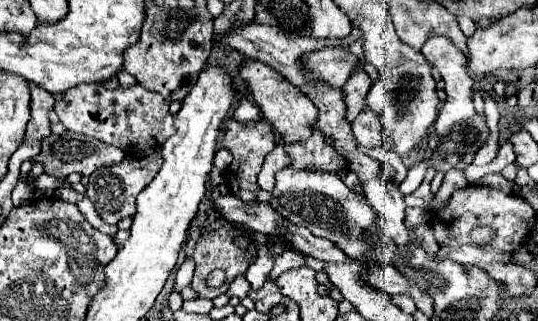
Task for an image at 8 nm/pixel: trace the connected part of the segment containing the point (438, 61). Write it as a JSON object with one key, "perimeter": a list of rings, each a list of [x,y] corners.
{"perimeter":[[[431,34],[427,38],[427,42],[421,46],[421,54],[427,58],[427,62],[431,62],[439,70],[439,74],[441,74],[441,78],[445,82],[447,100],[445,100],[445,106],[441,108],[441,114],[439,114],[439,118],[435,122],[435,130],[437,130],[437,136],[441,140],[443,136],[447,136],[451,132],[453,126],[457,126],[459,122],[465,122],[465,120],[469,120],[473,116],[473,112],[475,112],[473,102],[471,102],[473,80],[467,74],[467,68],[465,68],[467,60],[465,60],[463,52],[453,44],[451,38],[445,38],[445,36],[439,36],[439,34]]]}

